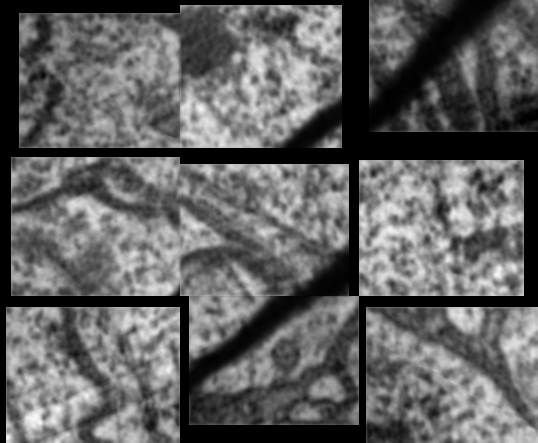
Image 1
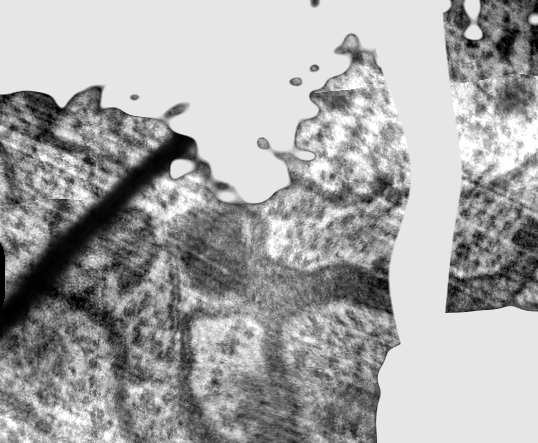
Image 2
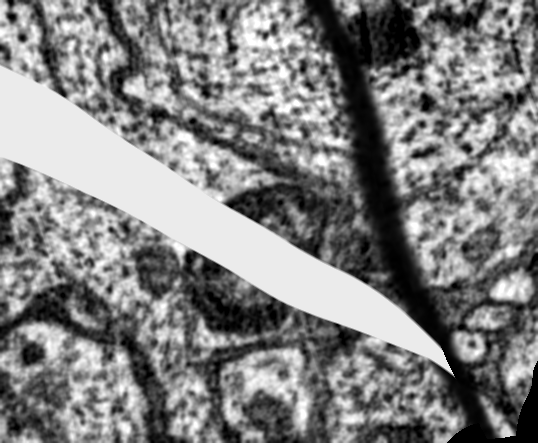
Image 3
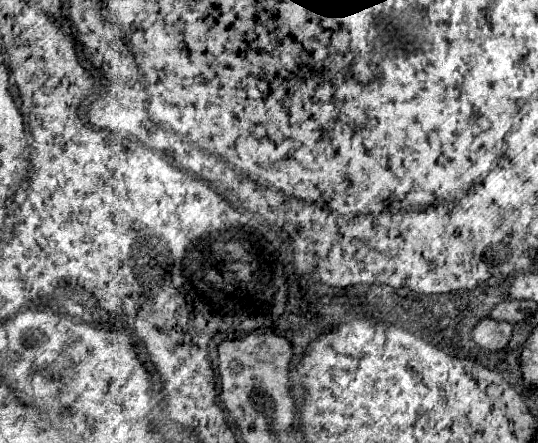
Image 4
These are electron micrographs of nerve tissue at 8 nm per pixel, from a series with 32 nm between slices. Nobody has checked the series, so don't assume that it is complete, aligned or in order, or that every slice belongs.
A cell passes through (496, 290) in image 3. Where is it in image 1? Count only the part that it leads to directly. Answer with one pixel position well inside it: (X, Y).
(330, 388)

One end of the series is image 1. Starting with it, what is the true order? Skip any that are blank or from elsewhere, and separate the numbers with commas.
1, 3, 4, 2

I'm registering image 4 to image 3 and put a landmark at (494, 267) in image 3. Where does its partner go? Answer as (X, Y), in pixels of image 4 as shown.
(511, 275)

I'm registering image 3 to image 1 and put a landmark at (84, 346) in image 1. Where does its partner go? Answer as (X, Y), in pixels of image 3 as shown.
(117, 5)

